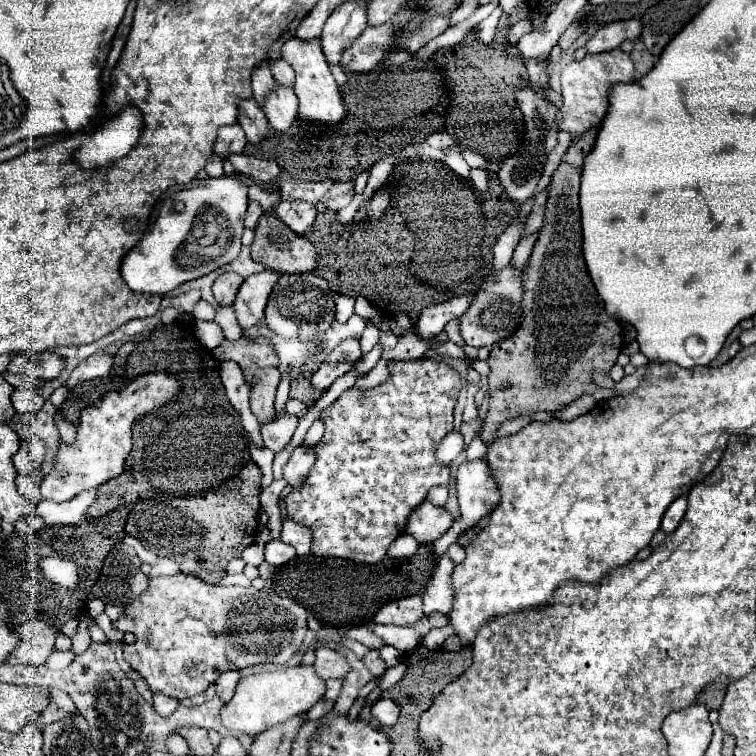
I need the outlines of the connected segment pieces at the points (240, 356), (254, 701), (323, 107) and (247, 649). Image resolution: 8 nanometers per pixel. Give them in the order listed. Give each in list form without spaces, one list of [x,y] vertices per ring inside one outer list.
[[[241,337],[236,341],[229,341],[224,339],[215,350],[213,354],[221,360],[235,360],[241,364],[247,382],[253,386],[253,396],[251,396],[251,410],[257,416],[259,424],[267,424],[273,422],[277,418],[277,410],[275,410],[275,390],[279,386],[279,370],[277,370],[277,354],[271,346],[269,340],[265,338],[257,338],[257,340],[247,339]]]
[[[293,666],[279,672],[259,672],[259,674],[243,676],[237,684],[235,696],[221,708],[223,726],[227,730],[243,732],[255,738],[267,728],[285,722],[301,712],[307,712],[325,694],[325,682],[313,672],[315,672],[313,666],[305,666],[305,668]]]
[[[291,38],[283,44],[281,56],[293,66],[297,80],[295,80],[295,92],[299,98],[299,118],[301,120],[311,120],[311,122],[325,122],[325,124],[335,124],[345,116],[345,108],[343,108],[343,100],[337,88],[335,78],[331,76],[329,64],[323,56],[321,50],[321,40],[299,40],[299,38]]]
[[[179,572],[175,576],[153,578],[149,588],[127,606],[125,616],[117,620],[117,628],[135,634],[135,642],[125,646],[123,658],[147,680],[151,692],[181,700],[189,696],[185,692],[205,692],[223,672],[267,662],[285,664],[299,652],[307,634],[307,610],[289,598],[261,594],[241,586],[213,586],[197,576]]]

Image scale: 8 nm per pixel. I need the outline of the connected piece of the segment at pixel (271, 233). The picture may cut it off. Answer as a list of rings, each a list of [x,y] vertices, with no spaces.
[[[263,214],[259,218],[259,224],[255,228],[255,240],[251,244],[251,256],[255,262],[263,264],[267,270],[275,270],[281,274],[315,272],[315,264],[317,264],[315,246],[305,236],[299,236],[289,226],[283,226],[283,222],[275,218],[275,214]]]

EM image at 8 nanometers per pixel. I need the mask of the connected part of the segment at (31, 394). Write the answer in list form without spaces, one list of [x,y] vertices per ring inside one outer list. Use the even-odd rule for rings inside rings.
[[[16,387],[13,391],[13,404],[17,406],[17,414],[35,414],[41,410],[45,399],[31,388]]]

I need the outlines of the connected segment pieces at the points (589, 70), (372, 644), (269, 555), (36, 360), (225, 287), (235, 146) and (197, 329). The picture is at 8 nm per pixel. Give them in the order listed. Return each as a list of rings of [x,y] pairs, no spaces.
[[[615,48],[611,52],[601,52],[601,54],[587,54],[583,60],[567,64],[561,72],[563,106],[559,108],[559,116],[557,116],[559,128],[571,134],[583,134],[587,126],[599,126],[609,108],[607,106],[609,88],[617,82],[631,82],[633,74],[635,68],[631,56],[621,48]]]
[[[357,626],[357,628],[349,628],[349,630],[345,632],[345,638],[357,640],[357,642],[365,644],[367,648],[379,648],[379,646],[383,646],[383,644],[385,644],[383,640],[375,638],[375,634],[371,634],[371,632],[369,632],[367,628],[363,628],[363,626]]]
[[[271,540],[265,546],[265,560],[273,566],[281,566],[281,564],[289,562],[291,558],[295,558],[295,548],[281,540]]]
[[[41,352],[41,354],[17,354],[11,356],[7,372],[11,374],[27,374],[33,378],[53,380],[65,368],[65,358],[55,352]]]
[[[227,272],[227,274],[221,274],[215,284],[213,284],[213,296],[217,302],[221,302],[223,306],[231,306],[239,286],[241,286],[243,278],[237,274],[237,272]]]
[[[231,124],[231,126],[223,126],[223,128],[219,130],[213,152],[219,154],[221,158],[225,158],[227,154],[243,152],[245,144],[247,144],[247,138],[245,138],[243,128],[241,128],[239,124]]]
[[[193,320],[193,332],[197,342],[207,348],[215,348],[223,340],[223,332],[213,320]]]

